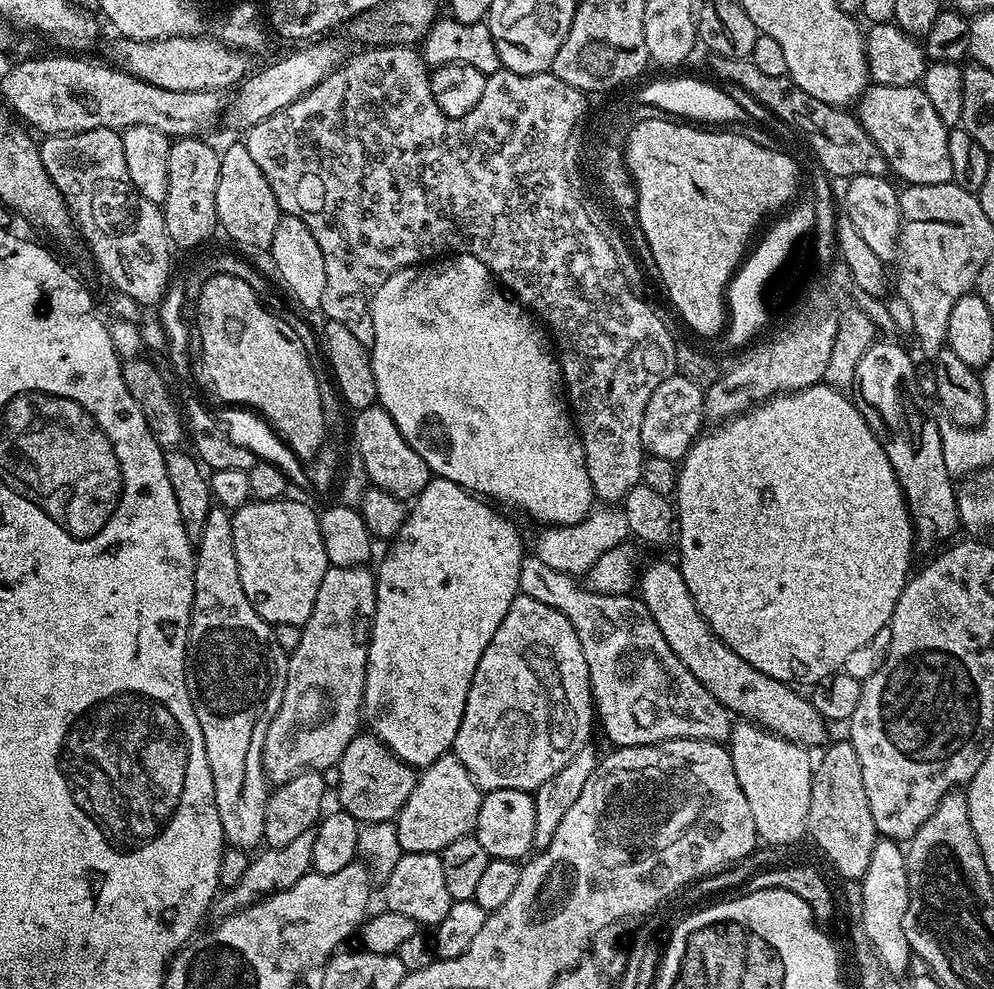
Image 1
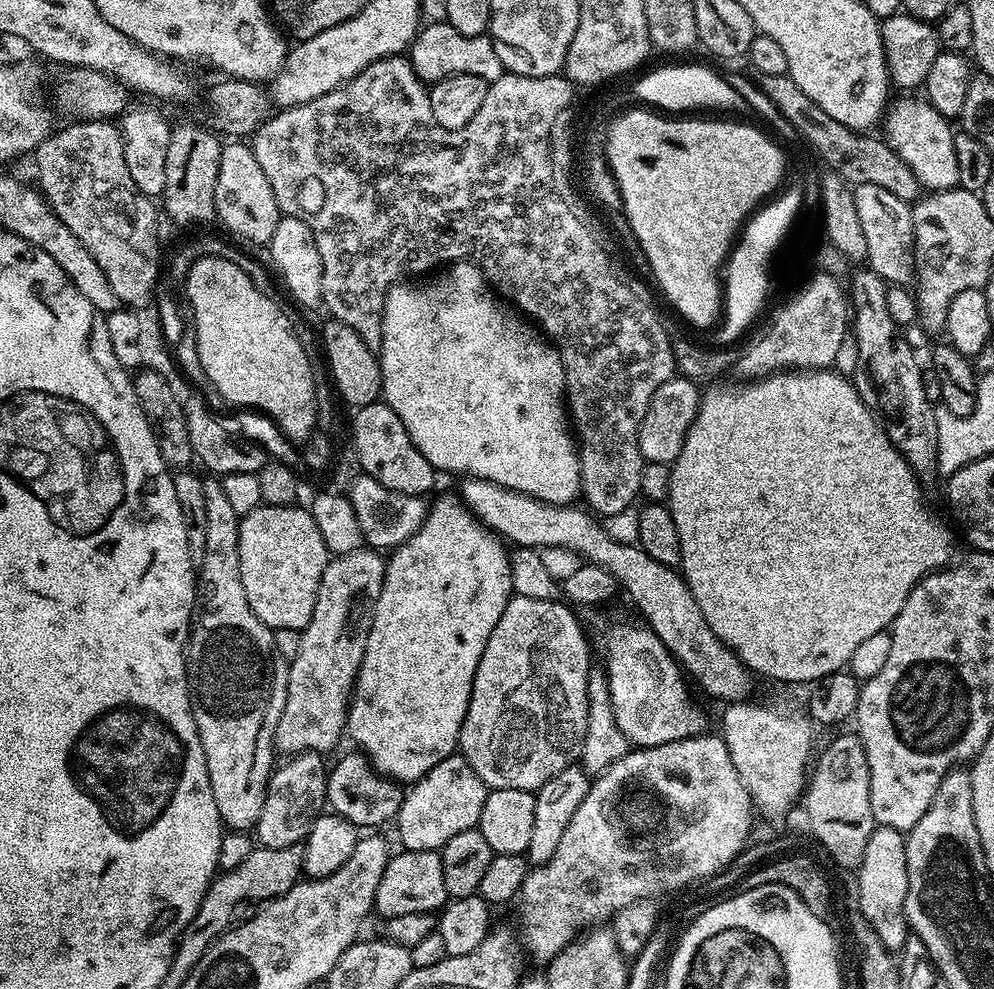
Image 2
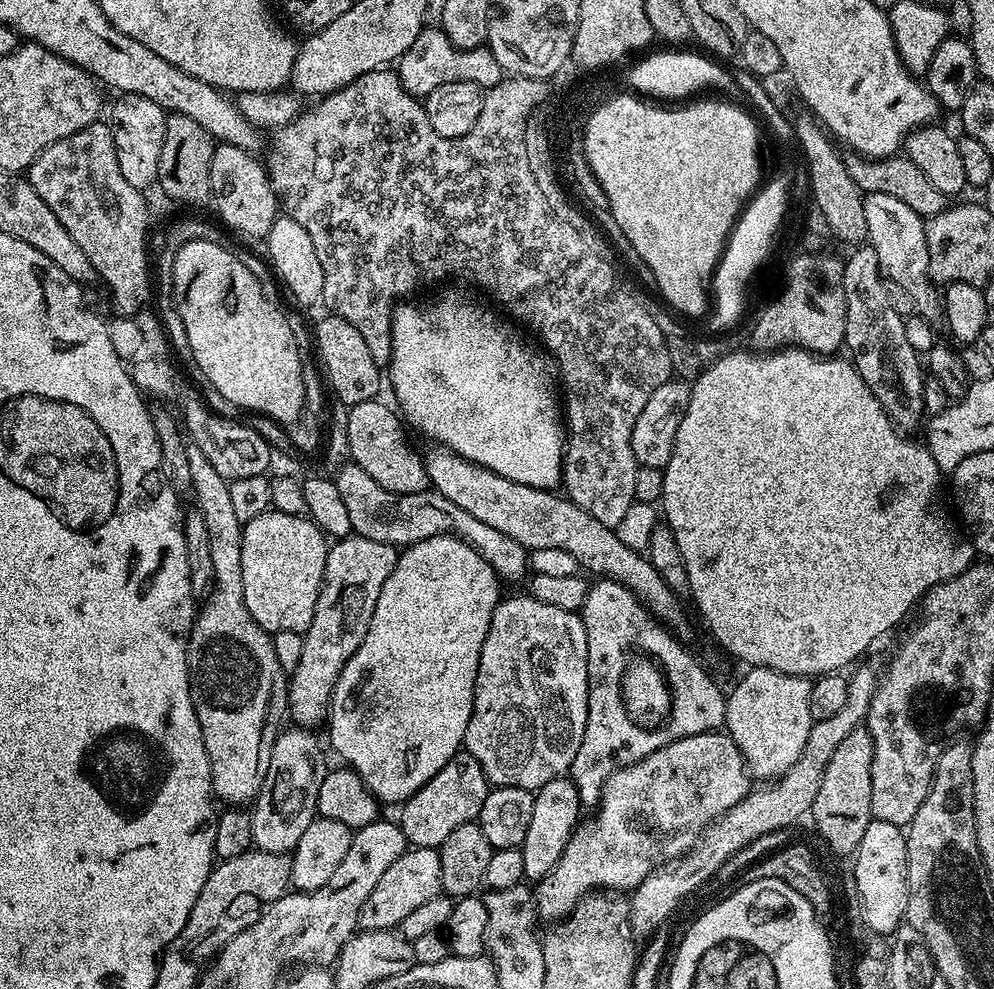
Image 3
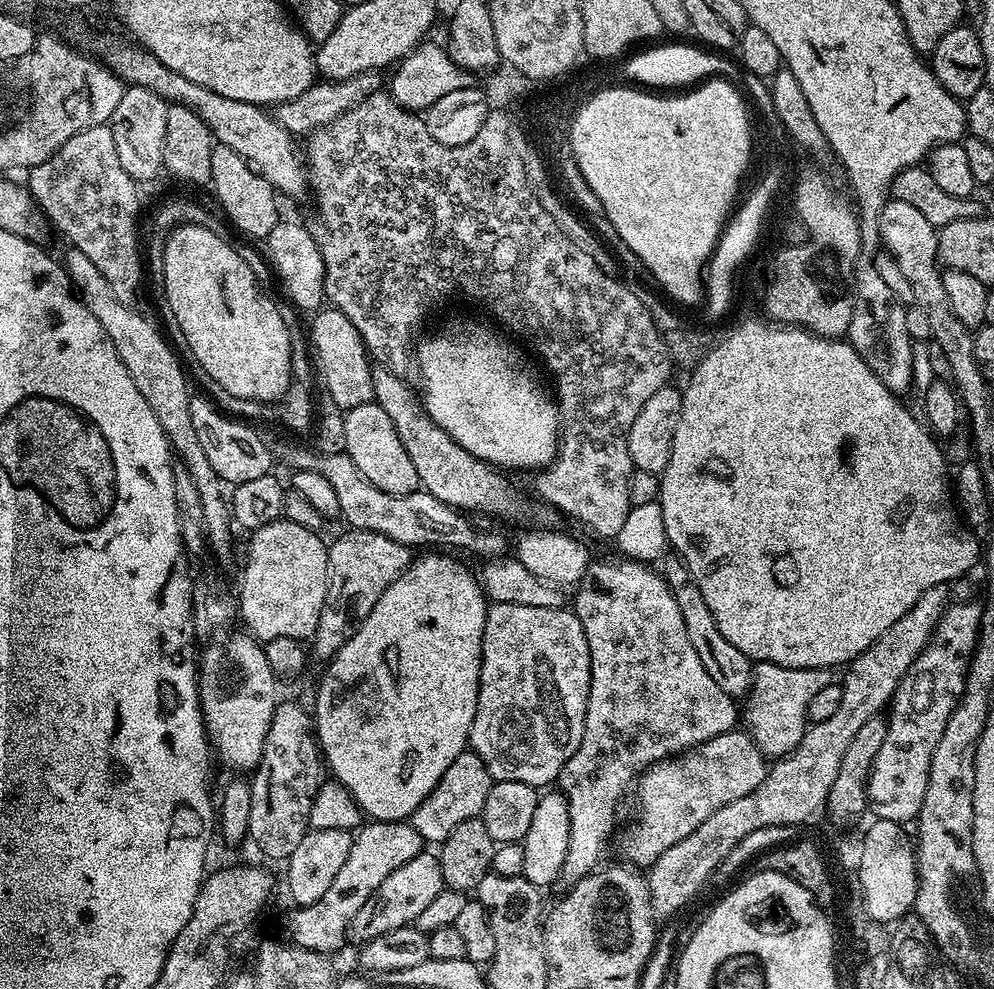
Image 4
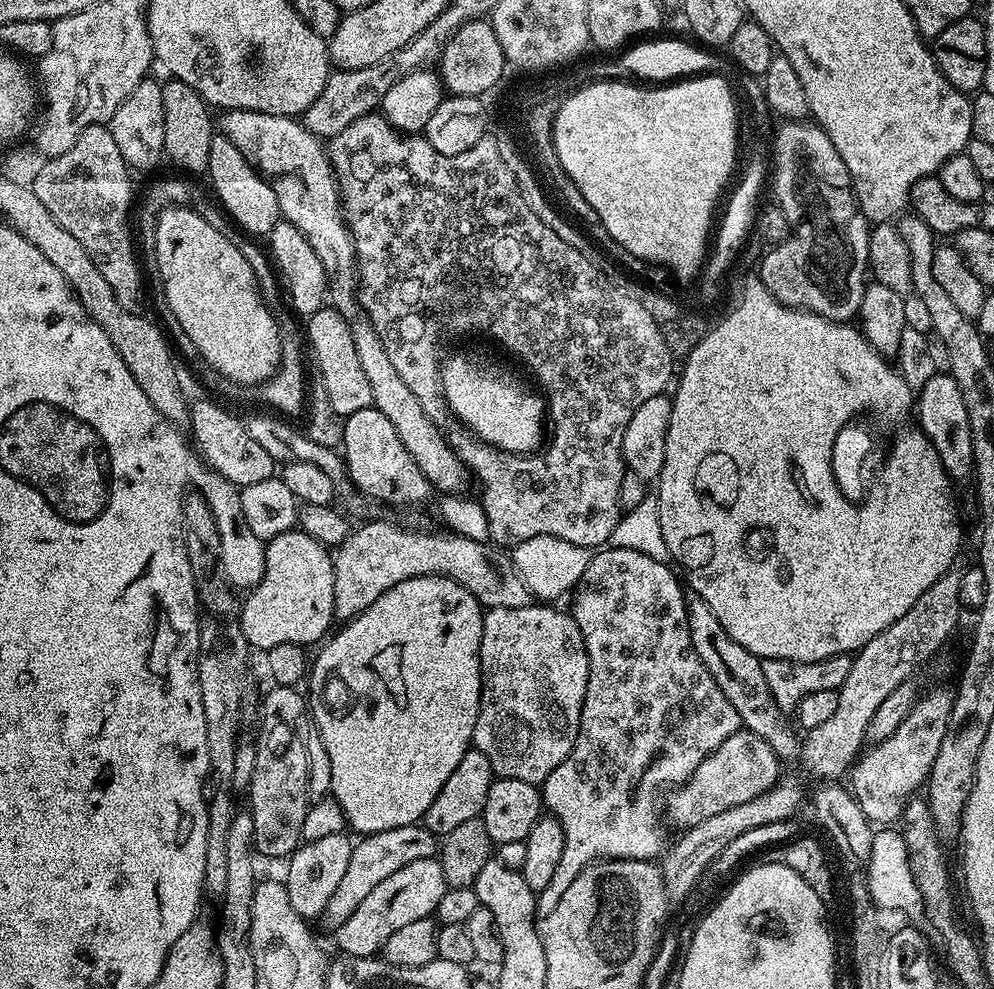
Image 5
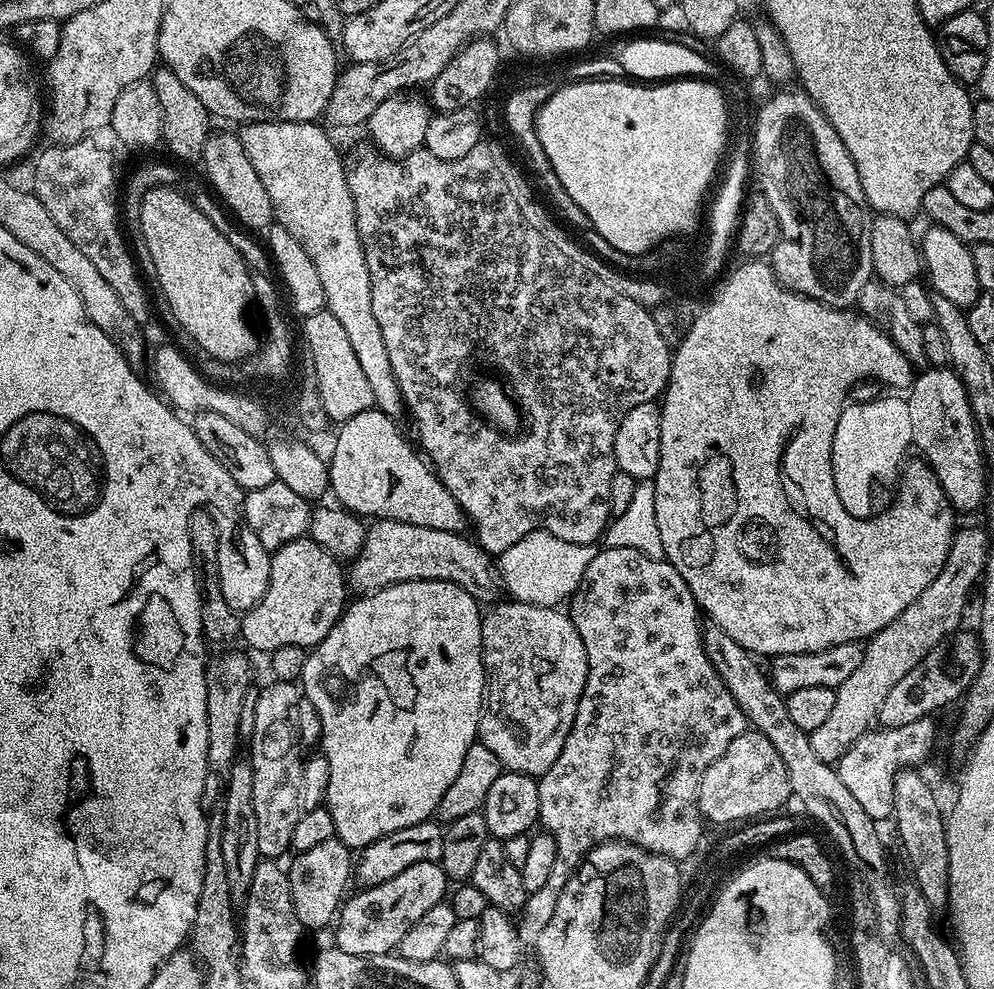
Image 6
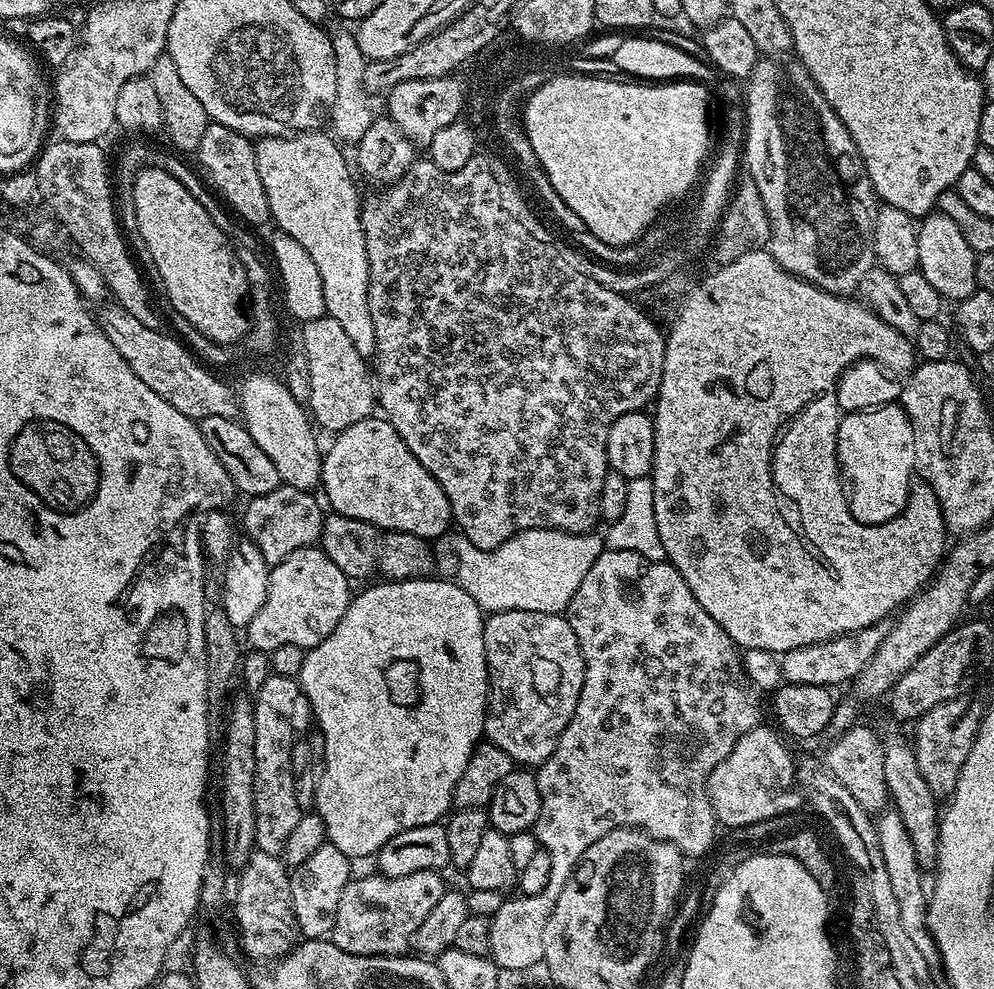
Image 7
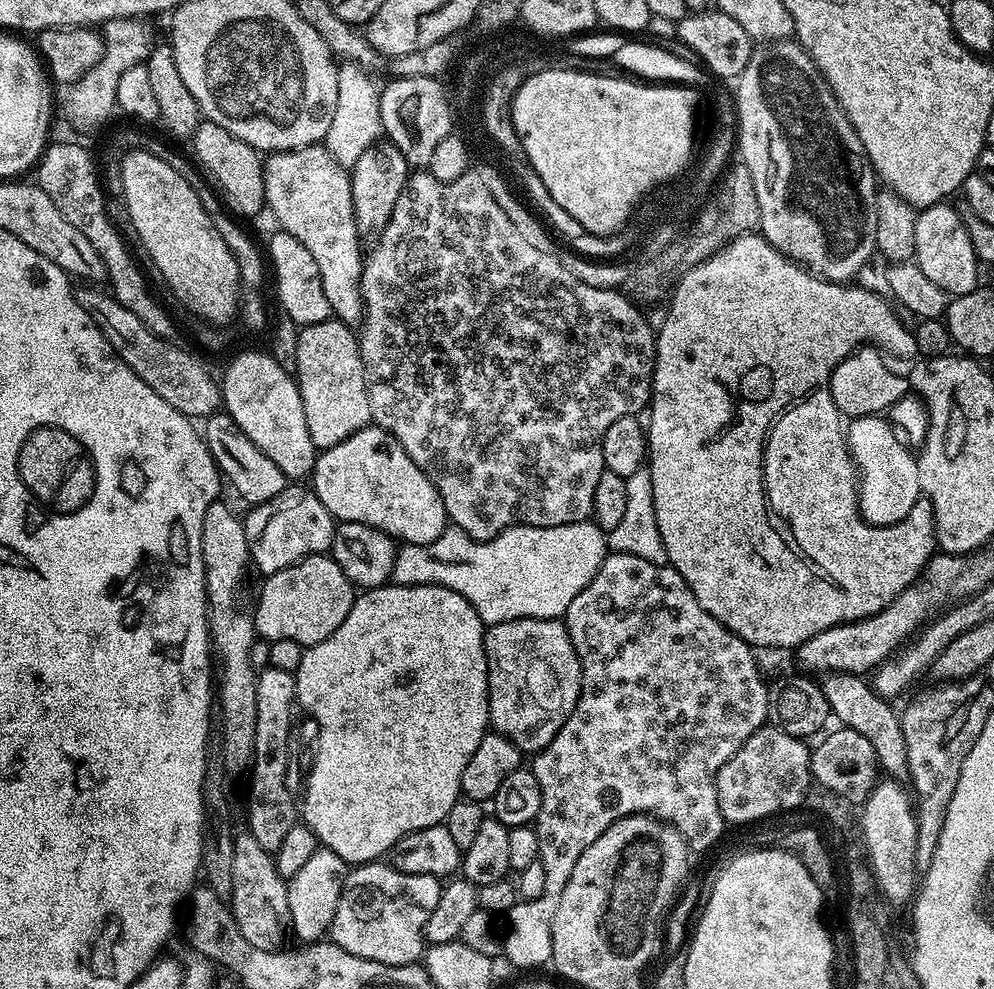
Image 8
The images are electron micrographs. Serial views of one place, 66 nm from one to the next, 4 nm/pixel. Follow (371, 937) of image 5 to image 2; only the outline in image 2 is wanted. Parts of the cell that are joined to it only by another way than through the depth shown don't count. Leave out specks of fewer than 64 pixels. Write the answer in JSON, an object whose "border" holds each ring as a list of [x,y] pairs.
{"border":[[[400,850],[400,853],[393,855],[388,861],[386,870],[382,874],[382,882],[378,882],[376,891],[376,902],[374,905],[375,915],[380,915],[385,921],[390,918],[398,918],[402,914],[422,914],[423,912],[439,913],[450,897],[446,890],[446,878],[442,878],[442,858],[439,851],[418,850],[410,852]]]}

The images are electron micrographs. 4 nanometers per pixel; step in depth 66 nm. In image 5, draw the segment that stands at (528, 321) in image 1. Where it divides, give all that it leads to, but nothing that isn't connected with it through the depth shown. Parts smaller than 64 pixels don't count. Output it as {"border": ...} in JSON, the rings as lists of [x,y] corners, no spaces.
{"border":[[[452,356],[449,360],[447,357],[440,369],[440,390],[444,394],[447,411],[453,412],[460,419],[457,421],[484,443],[502,452],[521,454],[535,453],[541,447],[546,436],[545,401],[537,393],[536,397],[510,369],[500,364],[487,364],[484,360],[471,360],[468,356]]]}

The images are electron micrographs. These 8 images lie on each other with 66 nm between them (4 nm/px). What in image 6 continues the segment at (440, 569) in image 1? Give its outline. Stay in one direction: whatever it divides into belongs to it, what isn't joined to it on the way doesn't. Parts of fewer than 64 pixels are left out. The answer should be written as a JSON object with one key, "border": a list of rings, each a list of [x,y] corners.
{"border":[[[411,580],[401,584],[391,584],[389,588],[361,595],[359,598],[356,598],[353,604],[351,601],[340,616],[340,621],[330,630],[330,634],[326,634],[326,638],[322,638],[322,642],[315,644],[311,651],[308,652],[306,666],[302,670],[300,680],[302,681],[307,703],[309,705],[312,703],[312,708],[316,711],[317,718],[320,719],[320,740],[324,743],[324,756],[328,759],[328,801],[326,801],[326,807],[330,818],[334,822],[335,839],[341,840],[348,849],[363,850],[367,844],[374,843],[378,838],[382,838],[386,834],[394,834],[394,830],[406,830],[406,826],[414,826],[415,824],[420,824],[423,820],[433,819],[436,816],[436,807],[442,802],[446,790],[450,790],[450,786],[454,783],[454,778],[458,778],[458,770],[462,770],[462,762],[466,762],[466,754],[470,750],[470,746],[477,743],[480,718],[486,708],[486,677],[484,674],[484,646],[482,644],[481,619],[481,605],[470,593],[462,590],[462,586],[451,584],[450,582],[442,582],[441,580]]]}

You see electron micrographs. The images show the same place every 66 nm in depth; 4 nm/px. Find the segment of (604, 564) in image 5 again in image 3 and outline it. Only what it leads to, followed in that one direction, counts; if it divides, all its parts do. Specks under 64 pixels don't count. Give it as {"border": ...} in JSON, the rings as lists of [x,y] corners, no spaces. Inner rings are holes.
{"border":[[[609,578],[589,583],[586,602],[580,607],[578,615],[586,630],[588,709],[582,746],[578,746],[578,754],[574,754],[570,778],[578,790],[581,805],[592,810],[600,803],[604,784],[620,768],[646,758],[671,740],[723,729],[726,692],[716,685],[715,678],[692,657],[691,650],[684,648],[683,642],[676,637],[679,635],[673,634],[659,622],[643,601],[624,584]],[[633,654],[654,658],[668,682],[672,708],[662,726],[643,728],[628,716],[624,705],[624,671]]]}

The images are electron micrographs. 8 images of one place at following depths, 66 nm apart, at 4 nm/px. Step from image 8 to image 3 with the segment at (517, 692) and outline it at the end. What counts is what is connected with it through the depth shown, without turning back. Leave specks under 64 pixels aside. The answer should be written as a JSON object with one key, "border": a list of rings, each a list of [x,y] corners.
{"border":[[[530,594],[512,596],[501,599],[496,605],[490,630],[486,634],[486,642],[482,642],[482,654],[478,658],[478,678],[474,686],[474,710],[470,714],[470,722],[466,726],[463,747],[482,766],[489,785],[501,788],[527,788],[535,790],[546,786],[550,778],[565,775],[574,762],[574,754],[578,754],[578,746],[582,746],[582,734],[586,730],[586,710],[588,709],[588,679],[586,678],[586,630],[577,613],[561,610],[558,606],[550,606],[546,602],[538,602]]]}

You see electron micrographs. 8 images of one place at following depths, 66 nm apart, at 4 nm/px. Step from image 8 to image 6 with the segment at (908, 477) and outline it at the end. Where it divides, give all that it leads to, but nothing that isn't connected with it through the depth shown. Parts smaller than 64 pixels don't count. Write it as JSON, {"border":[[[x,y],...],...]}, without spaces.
{"border":[[[888,394],[892,396],[877,396],[872,400],[868,401],[853,401],[847,403],[840,412],[838,425],[835,426],[834,430],[834,439],[831,442],[831,474],[834,476],[834,488],[838,493],[839,501],[842,502],[842,506],[845,507],[846,512],[850,514],[852,517],[858,517],[860,519],[868,519],[869,516],[873,515],[876,506],[874,506],[874,484],[876,481],[886,486],[890,483],[892,485],[899,479],[902,467],[905,465],[908,450],[911,451],[912,448],[912,440],[913,440],[913,431],[911,429],[911,419],[910,419],[910,408],[907,399],[900,394]]]}

